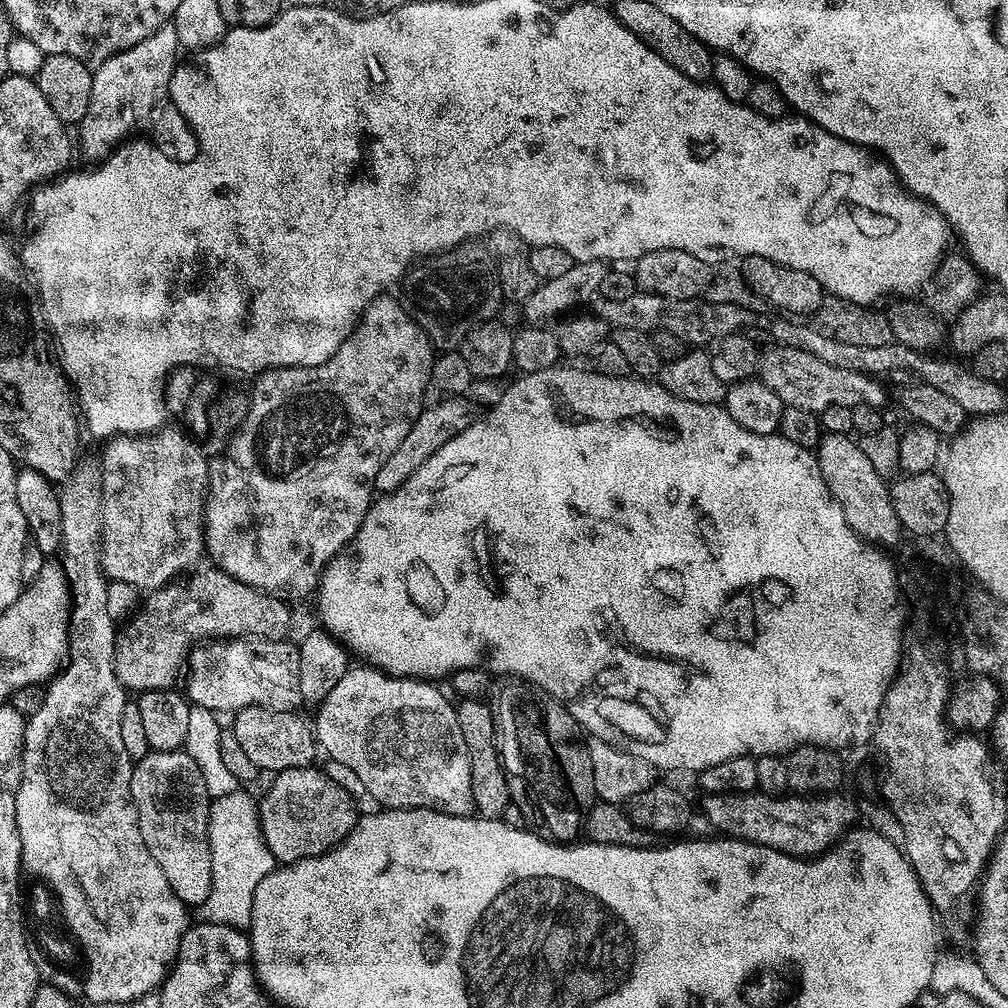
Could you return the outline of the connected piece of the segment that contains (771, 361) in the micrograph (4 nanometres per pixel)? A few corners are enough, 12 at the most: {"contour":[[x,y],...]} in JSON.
{"contour":[[800,349],[763,353],[758,378],[789,408],[883,409],[875,375]]}

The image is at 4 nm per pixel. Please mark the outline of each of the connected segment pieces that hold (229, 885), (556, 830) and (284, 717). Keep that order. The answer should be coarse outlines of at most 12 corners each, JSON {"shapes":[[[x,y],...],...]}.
{"shapes":[[[257,797],[213,799],[209,924],[251,929],[254,890],[277,867]],[[535,699],[494,718],[511,801],[533,831],[575,841],[589,813]],[[252,705],[230,730],[261,773],[307,768],[313,729],[296,712]]]}

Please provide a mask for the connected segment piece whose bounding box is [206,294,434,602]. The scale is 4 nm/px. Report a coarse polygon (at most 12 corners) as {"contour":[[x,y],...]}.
{"contour":[[391,295],[278,368],[210,492],[215,567],[320,586],[424,411],[434,349]]}

